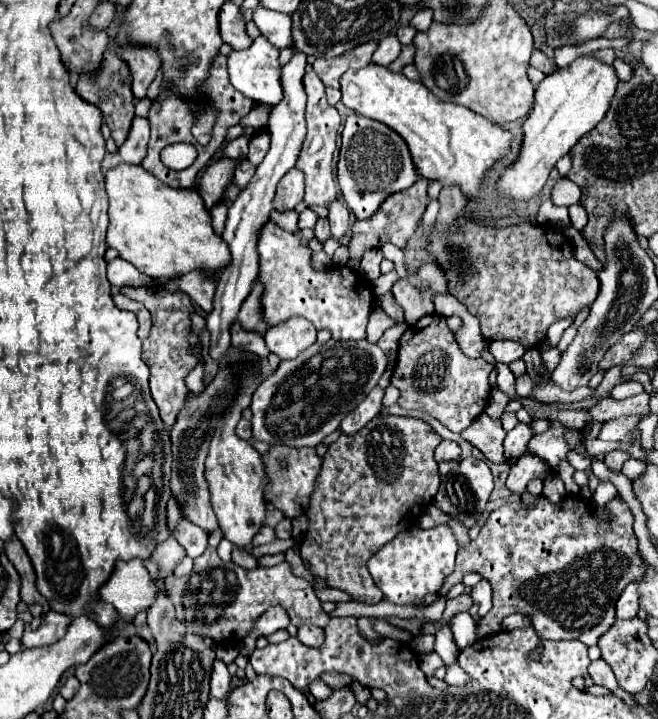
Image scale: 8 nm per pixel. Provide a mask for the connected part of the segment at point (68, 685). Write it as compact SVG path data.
M68 676L68 678L64 680L64 684L60 686L60 694L62 694L66 700L70 700L70 698L78 692L78 688L80 688L80 682L76 680L76 676Z

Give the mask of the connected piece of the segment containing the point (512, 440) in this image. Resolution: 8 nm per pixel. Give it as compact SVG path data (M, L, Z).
M518 422L516 428L510 430L504 440L504 456L506 458L520 458L524 454L524 444L528 444L528 440L532 436L534 436L532 424Z

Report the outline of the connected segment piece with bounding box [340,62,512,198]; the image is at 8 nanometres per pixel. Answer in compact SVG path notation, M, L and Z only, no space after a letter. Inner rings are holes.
M370 62L364 68L344 72L340 78L340 92L346 108L388 124L408 142L420 176L440 180L442 186L458 184L468 198L478 196L484 172L510 146L510 132L490 124L484 116L474 114L460 104L442 102L428 92L422 82L408 80L404 74L394 74L388 66Z

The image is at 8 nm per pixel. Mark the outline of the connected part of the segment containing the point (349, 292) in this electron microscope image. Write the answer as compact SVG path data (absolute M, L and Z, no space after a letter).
M272 222L266 224L260 232L260 274L258 280L264 280L264 314L268 316L268 326L270 324L280 324L292 316L304 316L310 320L318 330L330 330L334 340L362 340L366 338L366 324L370 316L370 306L372 306L372 288L370 282L360 272L352 272L346 266L338 270L328 270L328 272L316 272L310 266L310 256L312 252L302 246L302 238L298 234L286 232Z

